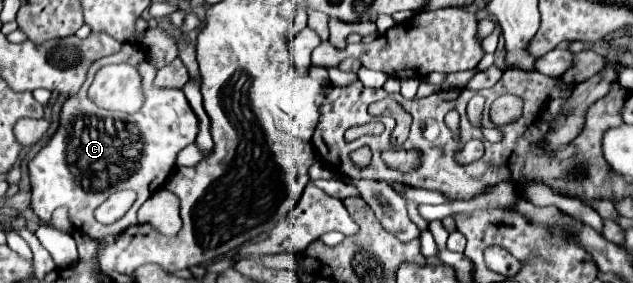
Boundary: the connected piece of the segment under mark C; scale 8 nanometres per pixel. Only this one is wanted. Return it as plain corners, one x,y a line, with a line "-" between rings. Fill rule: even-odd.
124,43
116,55
102,57
92,63
80,91
64,101
60,111
60,127
46,143
46,147
42,147
28,163
32,187
30,207
40,217
40,221
48,223
54,209
68,207
74,227
96,241
112,233
122,233
130,225
138,223
136,211
154,191
164,187
166,179
174,171
178,151
194,143
198,135
198,117
194,115
184,93
180,89
154,89
154,77
156,69
146,59
144,49
132,43
-
108,63
130,63
142,75
144,105
134,115
104,111
94,103
88,103
86,91
94,79
94,73
-
120,189
136,191
136,203
116,223
98,223
94,219
94,209
106,201
108,195

